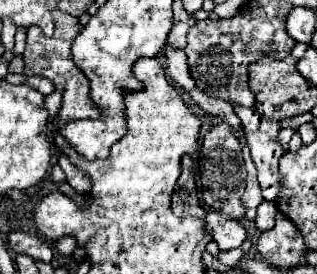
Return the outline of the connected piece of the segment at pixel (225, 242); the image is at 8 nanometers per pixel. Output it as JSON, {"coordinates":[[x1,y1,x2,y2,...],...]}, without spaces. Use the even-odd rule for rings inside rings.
{"coordinates":[[208,213,204,217,204,221,206,221,204,229,212,235,212,239,218,243,218,247,222,251,236,249,246,239,246,229,236,219,230,219,230,217,222,215,222,213]]}

